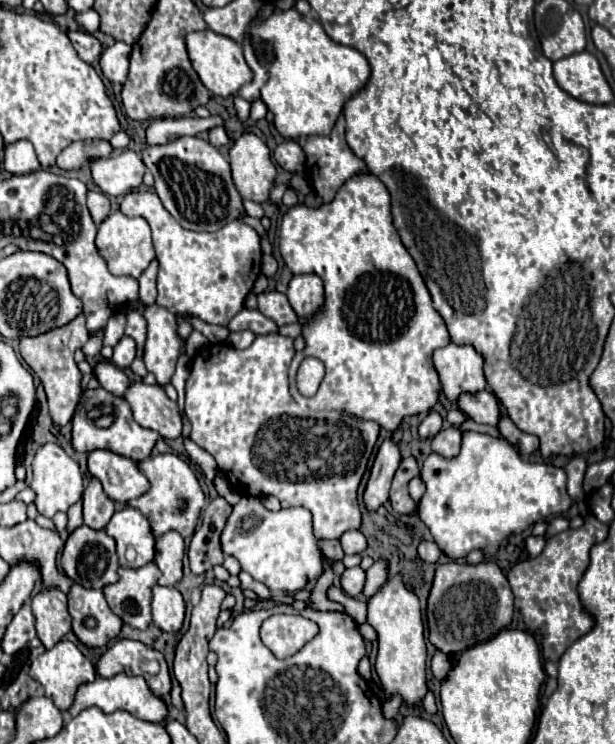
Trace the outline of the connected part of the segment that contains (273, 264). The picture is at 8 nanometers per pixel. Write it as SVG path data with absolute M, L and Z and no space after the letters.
M263 255L262 257L262 273L266 277L272 278L276 274L278 263L273 255Z

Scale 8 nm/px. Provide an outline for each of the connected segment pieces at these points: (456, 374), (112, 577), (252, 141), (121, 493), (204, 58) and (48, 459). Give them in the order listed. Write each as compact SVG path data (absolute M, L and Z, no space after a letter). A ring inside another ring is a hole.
M450 342L434 350L434 366L448 400L456 402L462 392L480 392L486 388L484 358L474 346L458 346Z
M82 524L68 536L64 552L60 556L60 566L72 582L84 588L104 588L106 584L114 584L118 580L116 542L104 530L92 530Z
M242 134L230 148L230 166L240 196L264 204L276 178L268 146L254 134Z
M94 450L88 456L88 470L98 478L116 504L126 504L148 492L150 482L140 470L140 462L110 450Z
M206 28L202 32L190 32L186 36L186 46L188 46L188 54L190 54L196 74L200 74L202 84L214 96L220 96L220 98L234 96L244 84L248 84L252 80L252 70L248 68L246 60L244 60L242 46L238 42L234 42L232 38L216 34L210 28Z
M44 444L38 448L32 462L32 472L34 478L30 482L30 488L36 492L34 504L38 506L38 512L42 516L52 518L56 512L66 512L82 498L82 472L78 464L58 444Z

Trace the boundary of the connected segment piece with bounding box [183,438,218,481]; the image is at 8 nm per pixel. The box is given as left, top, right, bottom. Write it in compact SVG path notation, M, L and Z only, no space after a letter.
M183 438L183 443L189 459L200 467L208 480L213 481L218 472L218 466L212 455L208 454L189 438Z

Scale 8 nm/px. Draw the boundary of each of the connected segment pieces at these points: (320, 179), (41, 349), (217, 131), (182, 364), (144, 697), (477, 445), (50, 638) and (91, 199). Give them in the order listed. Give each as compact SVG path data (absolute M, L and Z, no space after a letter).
M340 114L340 118L336 120L336 124L334 124L334 128L332 128L332 132L328 136L308 136L304 152L306 152L306 176L308 176L314 192L322 198L324 204L334 200L336 192L340 190L340 186L346 180L350 180L354 176L360 176L360 174L370 174L366 162L360 160L350 150L350 146L346 144L346 138L344 138L344 114Z
M80 314L78 318L74 318L70 324L56 328L56 330L48 330L44 334L38 336L24 336L20 338L20 354L26 360L26 364L38 374L46 396L48 396L48 406L50 406L50 416L54 420L54 424L64 426L70 422L76 404L80 400L80 370L74 362L74 352L78 348L82 348L88 340L86 334L86 318L84 314Z
M218 126L218 128L212 128L212 130L210 130L210 138L208 138L208 142L210 142L212 146L220 148L220 146L226 146L230 140L228 140L228 136L226 136L224 128L222 128L222 126Z
M182 354L180 358L178 358L178 364L176 364L176 374L174 374L174 378L170 380L172 382L172 386L178 390L178 412L182 417L184 413L184 404L185 404L185 390L184 390L184 382L186 382L186 378L188 378L188 362L190 362L190 358L186 356L186 354Z
M116 674L112 678L96 678L94 682L88 682L88 684L78 686L76 696L74 696L74 702L68 708L68 714L70 716L76 716L78 712L82 712L84 708L90 708L90 706L100 708L106 714L116 712L116 710L126 710L132 716L140 718L140 720L158 722L158 724L162 724L166 720L166 714L168 714L166 712L166 704L148 690L144 678L132 678L132 676L126 676L126 674Z
M464 432L462 450L456 458L444 458L432 452L422 464L420 478L426 484L426 492L418 502L418 518L428 526L442 554L452 560L464 558L472 550L482 550L484 556L494 556L508 536L524 532L538 520L564 514L572 506L572 500L566 492L566 472L562 468L524 460L506 440L478 432Z
M44 588L32 598L32 614L36 620L38 638L46 648L52 648L64 634L70 632L70 614L66 610L66 594L60 588Z
M88 192L88 210L90 210L90 216L92 216L94 224L98 226L110 214L108 196L102 194L102 192Z

